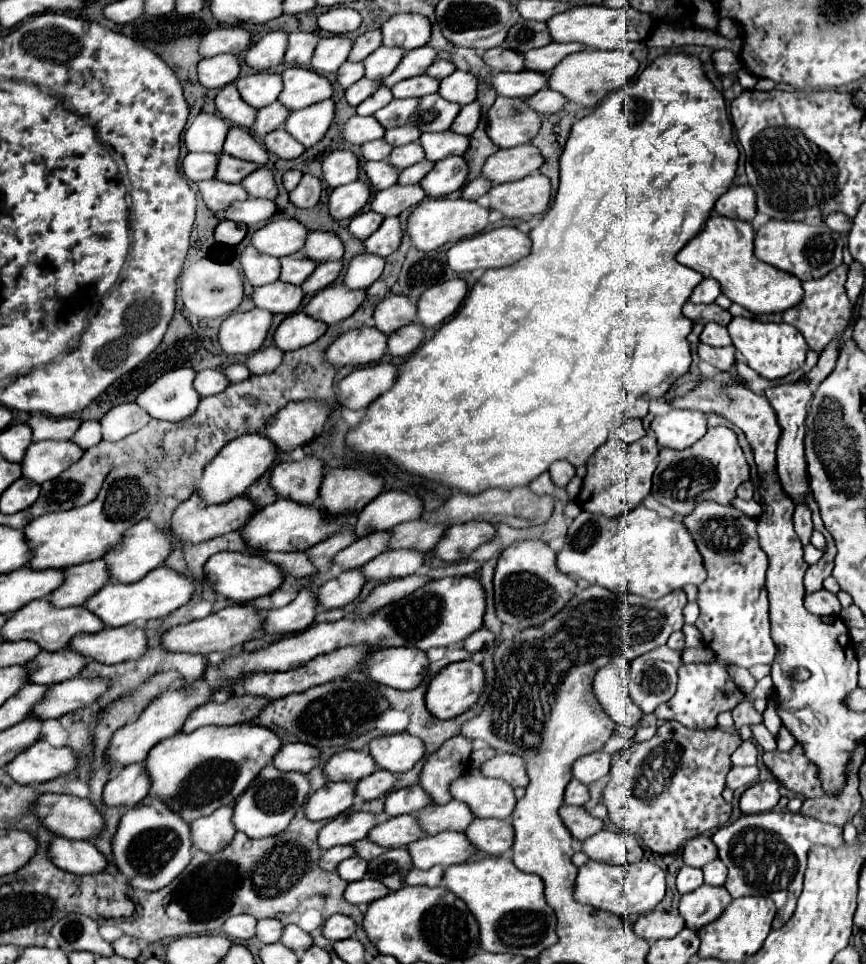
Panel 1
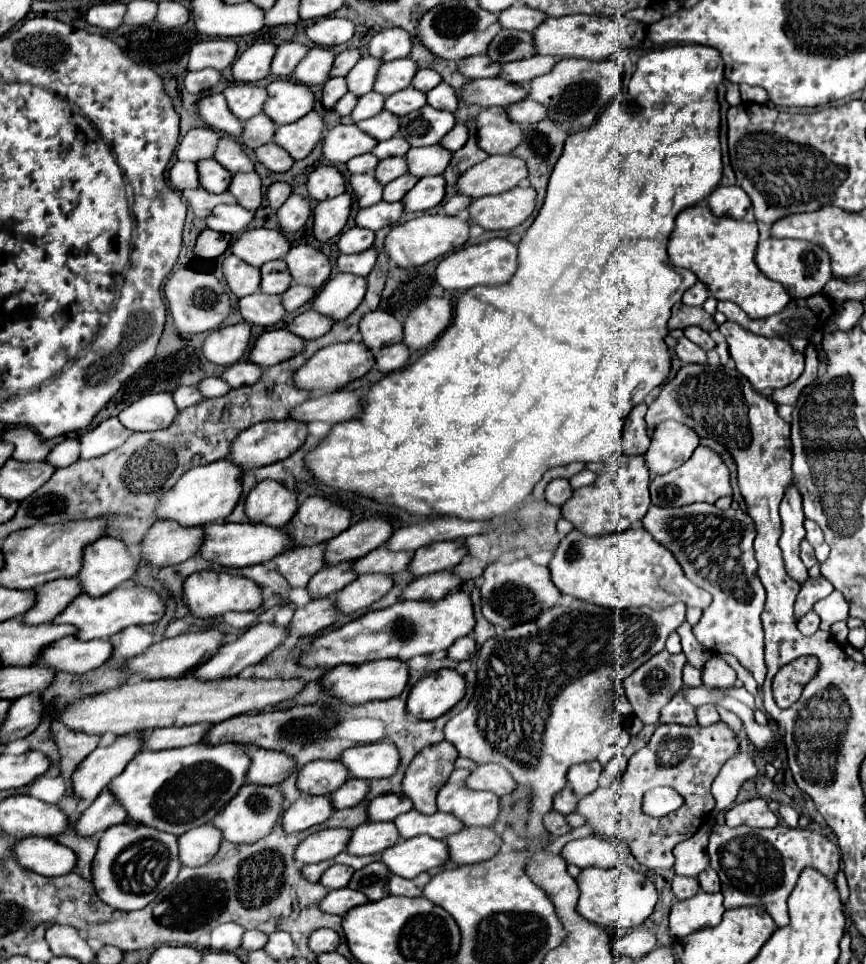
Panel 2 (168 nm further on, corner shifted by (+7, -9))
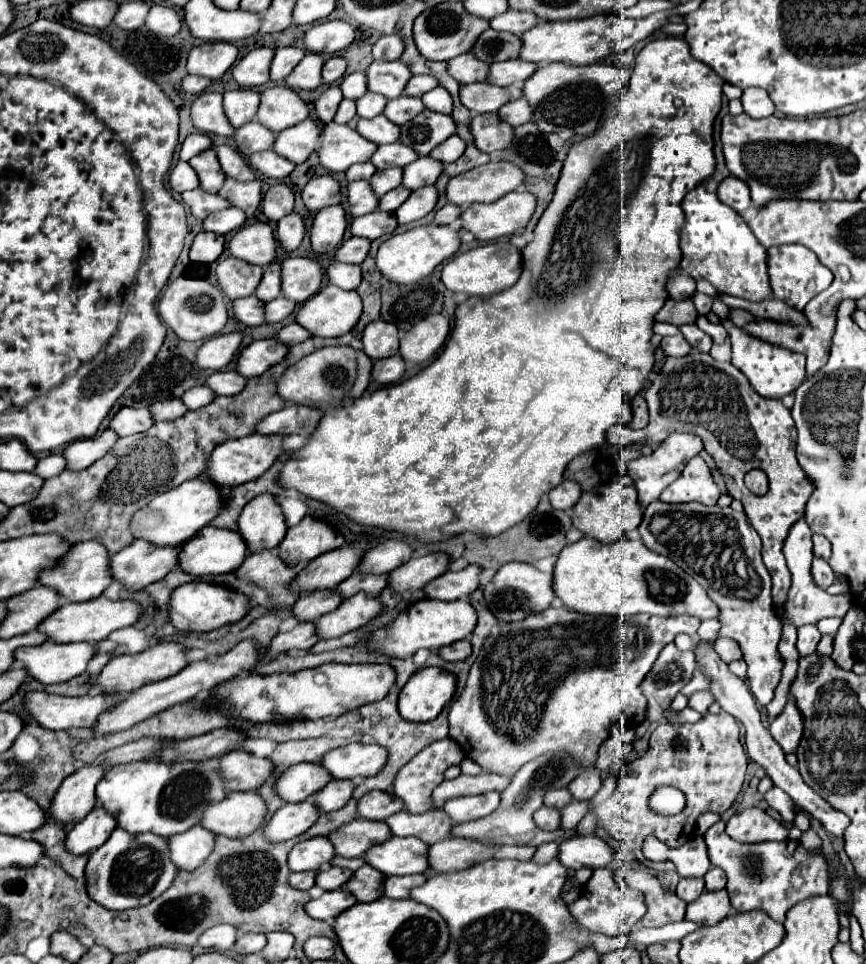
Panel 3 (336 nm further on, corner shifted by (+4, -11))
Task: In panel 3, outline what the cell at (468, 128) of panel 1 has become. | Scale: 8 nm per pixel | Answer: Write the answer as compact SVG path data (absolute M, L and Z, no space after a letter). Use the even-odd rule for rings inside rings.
M451 135L451 139L443 141L435 151L431 151L431 157L441 163L453 163L457 161L465 151L465 141L459 135Z

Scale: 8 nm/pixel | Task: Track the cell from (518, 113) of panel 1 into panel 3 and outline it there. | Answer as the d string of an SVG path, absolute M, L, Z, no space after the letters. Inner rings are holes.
M497 113L475 115L471 121L471 133L475 139L475 147L483 153L507 149L513 139L513 127L501 121Z

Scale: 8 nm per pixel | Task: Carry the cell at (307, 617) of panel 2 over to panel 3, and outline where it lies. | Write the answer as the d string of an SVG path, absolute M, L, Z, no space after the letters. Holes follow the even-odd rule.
M297 623L291 631L279 633L271 641L267 655L275 657L279 653L287 653L289 649L309 651L317 641L319 641L319 635L317 635L317 629L315 629L315 623Z

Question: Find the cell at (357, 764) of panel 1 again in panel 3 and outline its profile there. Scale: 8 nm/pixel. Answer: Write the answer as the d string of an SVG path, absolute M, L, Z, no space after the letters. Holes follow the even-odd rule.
M299 763L289 767L277 781L277 795L285 801L303 801L321 791L333 777L321 763Z

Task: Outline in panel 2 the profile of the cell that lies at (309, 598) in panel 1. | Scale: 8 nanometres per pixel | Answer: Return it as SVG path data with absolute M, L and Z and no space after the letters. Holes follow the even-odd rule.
M258 623L252 625L250 629L246 629L236 641L222 645L216 655L212 655L208 661L204 661L202 665L196 667L196 671L192 671L192 677L200 679L200 681L218 681L218 679L228 679L228 677L236 677L242 669L260 663L270 651L274 651L284 639L288 637L288 629L286 627L276 627L274 623Z

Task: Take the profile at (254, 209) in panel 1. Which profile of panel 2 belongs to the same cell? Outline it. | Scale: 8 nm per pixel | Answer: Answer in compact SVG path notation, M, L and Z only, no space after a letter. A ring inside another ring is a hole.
M218 205L206 217L206 223L208 223L208 229L212 229L212 231L236 235L248 227L252 217L254 217L254 213L240 205Z

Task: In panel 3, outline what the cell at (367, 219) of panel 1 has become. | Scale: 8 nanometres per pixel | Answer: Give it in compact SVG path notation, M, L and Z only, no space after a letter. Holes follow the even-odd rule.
M349 237L337 251L335 259L341 263L363 263L363 259L367 257L371 241L365 237Z

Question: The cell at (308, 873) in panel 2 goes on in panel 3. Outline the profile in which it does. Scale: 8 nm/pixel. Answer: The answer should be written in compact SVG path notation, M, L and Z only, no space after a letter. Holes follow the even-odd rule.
M303 871L303 873L293 873L289 883L295 887L295 889L311 889L315 885L315 875L317 871Z

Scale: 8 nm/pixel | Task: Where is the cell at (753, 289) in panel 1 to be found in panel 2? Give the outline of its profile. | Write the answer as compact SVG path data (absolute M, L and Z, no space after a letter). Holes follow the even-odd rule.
M692 205L676 217L676 229L668 241L668 255L676 267L690 269L700 281L704 281L710 293L720 301L738 303L750 317L770 317L780 313L790 295L786 289L762 275L754 263L758 245L756 223L736 221L730 217L716 217L708 205Z

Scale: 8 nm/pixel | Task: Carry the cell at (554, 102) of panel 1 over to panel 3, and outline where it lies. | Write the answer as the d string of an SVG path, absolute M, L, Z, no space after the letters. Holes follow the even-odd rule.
M517 99L517 101L511 101L507 105L503 105L499 111L499 117L503 121L507 121L511 127L519 127L523 123L529 123L533 119L533 111L531 111L531 105L527 103L527 99Z

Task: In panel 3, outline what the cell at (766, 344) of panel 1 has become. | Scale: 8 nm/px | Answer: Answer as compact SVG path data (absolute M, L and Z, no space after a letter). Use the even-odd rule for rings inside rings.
M723 321L723 327L727 329L729 339L731 339L731 347L733 347L731 363L749 379L751 387L759 395L779 399L779 397L783 397L787 393L793 393L799 387L799 383L805 377L805 359L803 359L803 355L799 355L795 351L787 351L787 349L779 347L779 345L765 343L765 341L749 335L745 329L737 327L731 321Z

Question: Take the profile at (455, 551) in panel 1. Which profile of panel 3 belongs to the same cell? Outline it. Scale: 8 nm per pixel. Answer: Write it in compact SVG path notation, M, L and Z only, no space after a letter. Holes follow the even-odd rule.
M429 553L425 557L411 557L407 563L389 573L389 587L397 593L407 589L423 589L427 581L443 575L451 567L447 553Z

